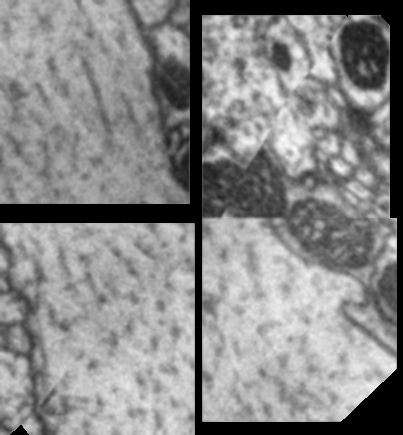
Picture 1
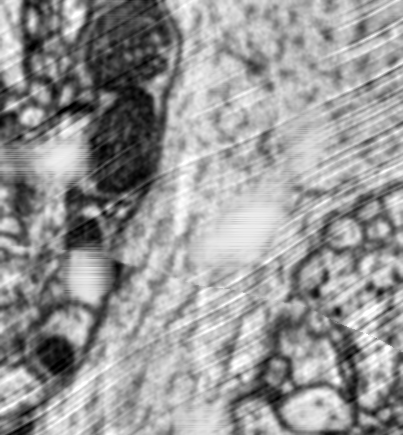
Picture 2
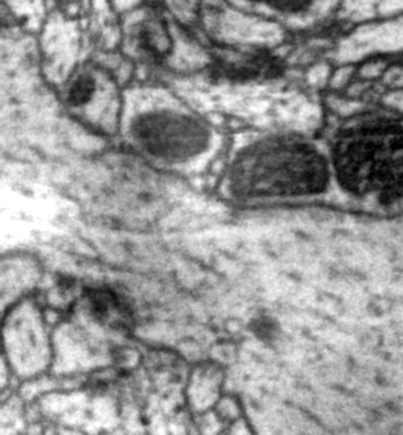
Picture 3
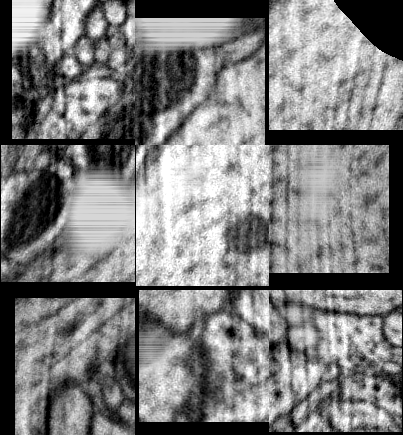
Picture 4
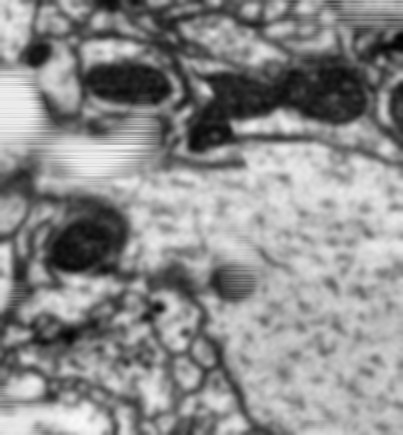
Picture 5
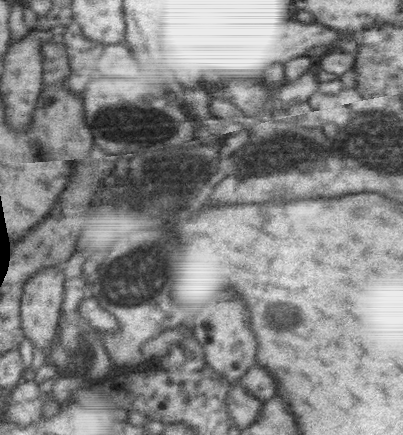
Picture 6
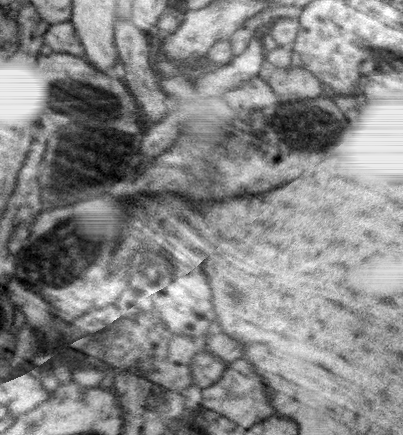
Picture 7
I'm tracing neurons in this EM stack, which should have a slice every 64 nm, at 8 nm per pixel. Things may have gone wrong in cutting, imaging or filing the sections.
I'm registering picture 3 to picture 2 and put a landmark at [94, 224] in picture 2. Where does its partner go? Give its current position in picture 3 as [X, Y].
[200, 148]

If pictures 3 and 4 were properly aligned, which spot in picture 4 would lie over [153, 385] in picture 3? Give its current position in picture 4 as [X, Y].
[234, 361]

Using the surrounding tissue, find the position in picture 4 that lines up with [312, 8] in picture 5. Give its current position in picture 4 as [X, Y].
[99, 24]

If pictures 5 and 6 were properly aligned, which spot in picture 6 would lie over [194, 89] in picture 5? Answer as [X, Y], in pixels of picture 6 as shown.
[206, 129]

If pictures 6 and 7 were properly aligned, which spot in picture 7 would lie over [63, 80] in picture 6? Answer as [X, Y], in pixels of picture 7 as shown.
[18, 55]

